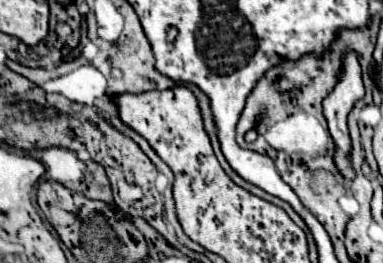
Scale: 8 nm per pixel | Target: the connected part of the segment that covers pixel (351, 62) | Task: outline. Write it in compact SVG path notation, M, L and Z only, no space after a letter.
M343 54L343 70L339 70L339 82L333 86L331 94L327 94L327 98L323 100L323 116L327 120L329 134L331 134L333 142L335 142L333 162L337 166L339 174L345 180L353 180L355 178L355 172L351 168L351 160L349 160L351 140L349 140L349 132L347 132L347 114L353 108L353 104L359 98L363 98L363 94L365 94L365 88L363 88L363 80L361 80L361 66L359 66L359 60L357 60L357 54Z

